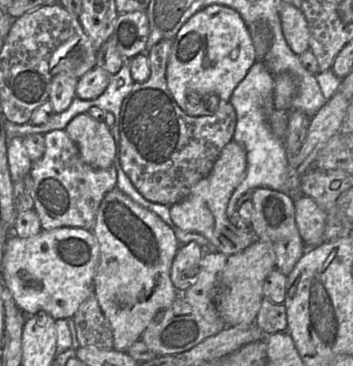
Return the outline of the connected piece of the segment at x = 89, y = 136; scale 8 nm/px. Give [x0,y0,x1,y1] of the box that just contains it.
[64,113,115,169]

